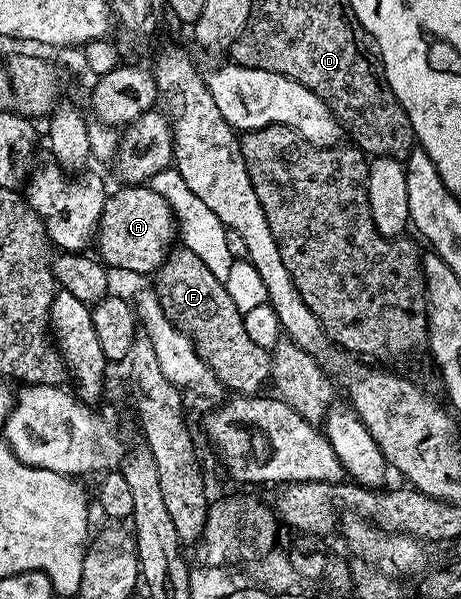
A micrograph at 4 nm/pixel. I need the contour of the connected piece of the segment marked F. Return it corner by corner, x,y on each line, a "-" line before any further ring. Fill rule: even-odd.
185,247
173,248
165,256
154,280
154,292
160,298
161,306
172,321
191,337
196,352
212,370
215,380
242,395
259,394
264,380
270,377
270,353
246,335
244,314
230,299
225,282
216,279
206,263

